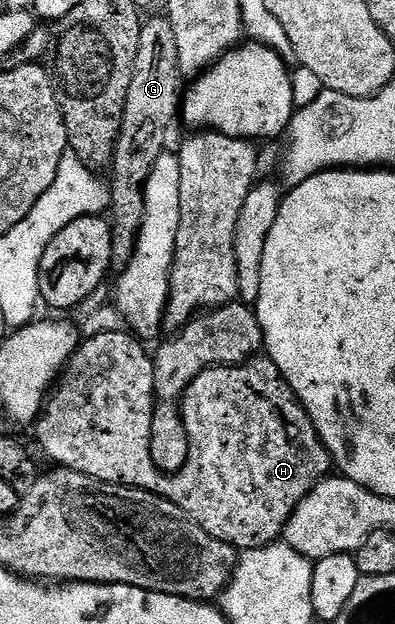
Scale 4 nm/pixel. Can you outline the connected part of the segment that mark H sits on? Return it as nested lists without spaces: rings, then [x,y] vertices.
[[[124,329],[94,334],[82,341],[77,351],[73,353],[73,357],[70,358],[69,365],[65,367],[55,389],[48,395],[43,413],[35,423],[42,452],[51,461],[57,462],[53,464],[66,470],[74,470],[100,482],[110,482],[116,486],[129,486],[132,490],[146,490],[161,498],[166,498],[171,504],[179,507],[196,526],[203,528],[203,532],[215,536],[215,540],[223,540],[227,544],[231,544],[238,552],[259,549],[276,543],[284,535],[285,525],[289,523],[289,517],[295,512],[295,508],[313,491],[314,486],[321,479],[330,477],[331,471],[334,469],[333,457],[329,455],[329,449],[322,444],[315,424],[310,420],[309,413],[305,410],[305,405],[297,399],[296,392],[290,388],[277,365],[268,356],[254,356],[248,362],[242,362],[241,365],[211,366],[185,389],[183,406],[186,411],[213,410],[213,422],[186,421],[185,434],[189,437],[189,458],[185,462],[183,470],[178,470],[176,474],[165,474],[159,468],[155,468],[155,460],[151,460],[151,420],[155,405],[153,359],[150,351],[147,352],[144,349],[148,350],[132,333],[126,332]]]

